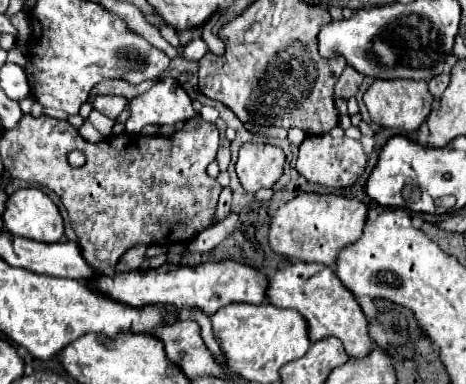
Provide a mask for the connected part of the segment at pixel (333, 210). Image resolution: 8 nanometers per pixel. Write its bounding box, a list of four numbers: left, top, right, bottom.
[268,193,368,267]

